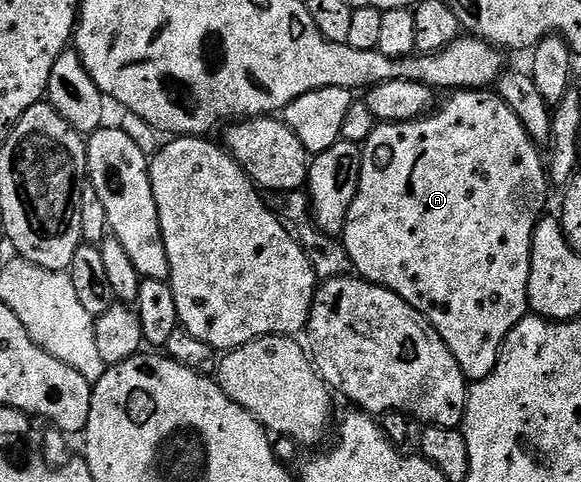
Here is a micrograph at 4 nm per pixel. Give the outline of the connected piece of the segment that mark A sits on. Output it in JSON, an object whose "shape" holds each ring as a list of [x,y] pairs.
{"shape":[[[464,88],[454,90],[442,105],[439,103],[433,110],[412,120],[401,120],[398,124],[379,123],[362,148],[362,165],[360,166],[360,182],[356,190],[356,198],[352,198],[352,206],[348,210],[346,224],[342,228],[341,242],[346,248],[353,271],[369,284],[378,284],[382,288],[392,290],[408,306],[412,306],[440,334],[440,338],[452,350],[452,358],[460,366],[467,381],[483,380],[492,374],[502,349],[502,343],[508,338],[510,331],[528,315],[528,274],[530,273],[530,251],[532,250],[532,234],[542,219],[546,208],[546,184],[548,185],[548,168],[539,145],[534,143],[528,134],[524,122],[512,114],[512,110],[498,97],[497,91],[484,88]]]}

